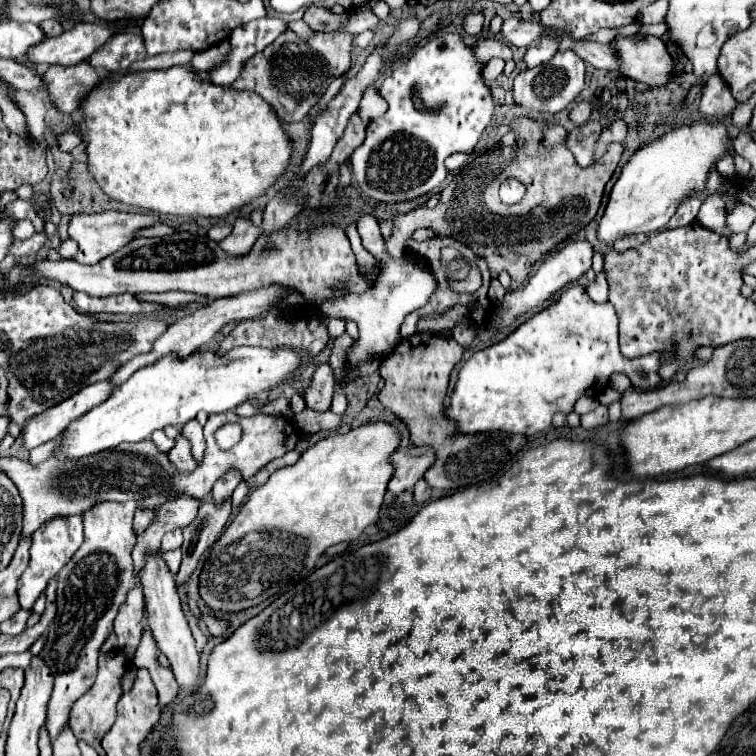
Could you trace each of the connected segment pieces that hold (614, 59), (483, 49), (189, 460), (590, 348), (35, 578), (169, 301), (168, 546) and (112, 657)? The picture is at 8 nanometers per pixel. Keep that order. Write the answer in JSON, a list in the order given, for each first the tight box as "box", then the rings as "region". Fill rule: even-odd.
[{"box":[556,32,620,76],"region":[[[556,32],[556,36],[560,38],[560,50],[576,50],[576,54],[590,62],[594,68],[610,72],[614,76],[620,76],[620,58],[616,54],[614,48],[610,48],[610,44],[598,44],[592,40],[574,40],[570,36],[564,36],[560,32]]]},{"box":[474,40,512,64],"region":[[[482,40],[480,46],[474,48],[476,58],[486,64],[490,58],[501,58],[504,61],[512,59],[512,50],[508,44],[500,42],[500,40]]]},{"box":[168,436,198,472],"region":[[[182,436],[176,438],[176,446],[168,454],[168,458],[178,472],[192,472],[198,466],[190,454],[190,444]]]},{"box":[446,284,664,436],"region":[[[570,284],[568,288],[564,288],[564,292],[554,304],[536,312],[502,342],[474,352],[464,362],[462,370],[458,372],[458,382],[454,386],[446,414],[448,418],[458,422],[458,430],[464,434],[500,430],[506,434],[532,436],[536,432],[546,430],[552,424],[552,416],[556,412],[570,414],[578,398],[600,396],[608,384],[608,378],[614,372],[628,376],[634,388],[640,388],[640,390],[658,388],[662,384],[662,378],[658,374],[662,360],[664,356],[660,352],[652,352],[640,358],[624,358],[618,350],[618,314],[614,306],[610,302],[596,304],[594,300],[590,300],[584,286]],[[640,372],[644,372],[646,376],[642,378]]]},{"box":[18,516,82,610],"region":[[[58,516],[56,520],[42,524],[32,534],[30,564],[24,570],[24,574],[20,578],[20,588],[18,588],[18,598],[20,598],[22,608],[26,608],[26,610],[32,608],[36,598],[44,592],[48,580],[60,572],[60,568],[72,558],[72,554],[80,548],[80,544],[82,544],[82,516]]]},{"box":[138,292,210,308],"region":[[[188,292],[144,293],[138,298],[146,300],[146,302],[158,302],[158,304],[164,304],[170,308],[174,308],[178,304],[186,304],[186,302],[200,302],[200,304],[210,302],[210,300],[204,300],[204,296],[196,296],[196,294],[188,294]]]},{"box":[162,530,182,552],"region":[[[172,530],[168,532],[164,538],[162,538],[162,552],[168,552],[168,550],[176,550],[182,546],[182,530]]]},{"box":[70,652,126,748],"region":[[[110,652],[110,654],[100,654],[100,662],[98,662],[98,676],[96,682],[92,684],[92,688],[80,696],[70,712],[70,728],[74,732],[74,736],[78,740],[84,740],[86,744],[90,744],[92,748],[100,748],[100,740],[102,736],[112,728],[114,718],[116,718],[116,702],[122,696],[120,690],[120,678],[126,672],[126,656],[122,652]]]}]

